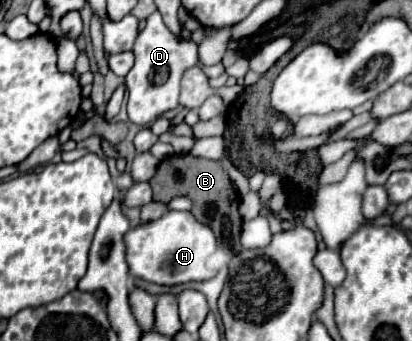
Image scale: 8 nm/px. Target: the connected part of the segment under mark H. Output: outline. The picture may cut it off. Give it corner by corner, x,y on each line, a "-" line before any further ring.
167,211
157,221
147,221
131,229
125,237
129,273
159,285
181,285
189,281
205,281
215,277
215,269
207,267
207,259
215,253
217,241
207,225
199,225
187,211

